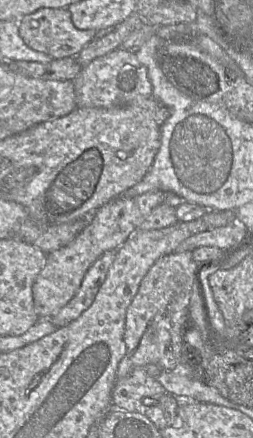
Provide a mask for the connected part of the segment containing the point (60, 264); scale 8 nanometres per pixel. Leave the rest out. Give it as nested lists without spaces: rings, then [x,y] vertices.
[[[155,190],[136,197],[118,196],[104,204],[95,212],[89,225],[74,240],[47,255],[46,263],[37,275],[32,288],[34,308],[38,317],[49,319],[64,307],[77,293],[89,267],[105,252],[117,250],[137,230],[140,223],[155,207],[162,203],[177,207],[182,202],[185,200],[173,192]]]

